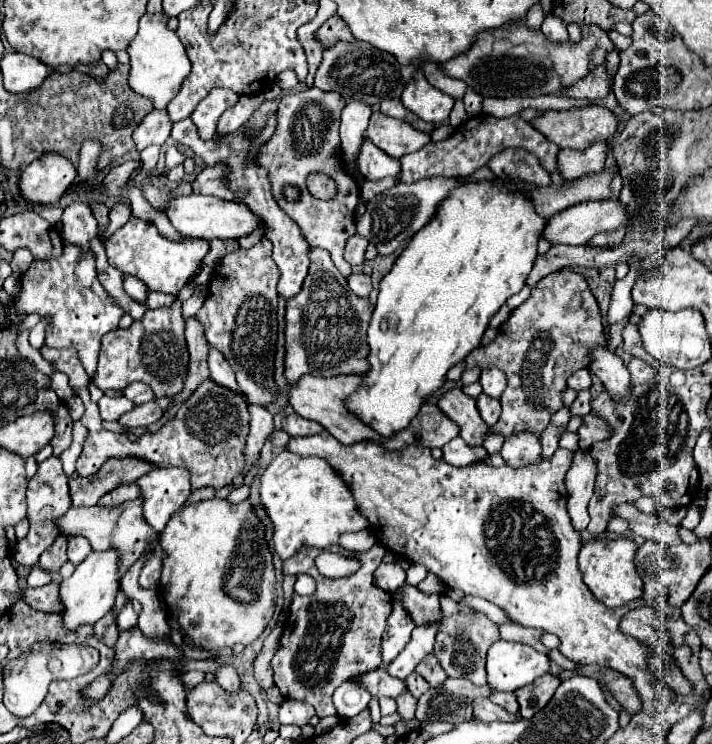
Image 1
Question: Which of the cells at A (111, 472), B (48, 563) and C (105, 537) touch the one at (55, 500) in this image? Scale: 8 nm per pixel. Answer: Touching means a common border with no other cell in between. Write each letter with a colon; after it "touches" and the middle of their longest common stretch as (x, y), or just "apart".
A: touches (69, 491)
B: touches (45, 549)
C: touches (59, 517)

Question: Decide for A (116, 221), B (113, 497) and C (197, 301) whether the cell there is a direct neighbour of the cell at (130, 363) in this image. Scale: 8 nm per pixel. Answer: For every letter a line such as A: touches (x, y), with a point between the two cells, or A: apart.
A: apart
B: apart
C: touches (182, 312)

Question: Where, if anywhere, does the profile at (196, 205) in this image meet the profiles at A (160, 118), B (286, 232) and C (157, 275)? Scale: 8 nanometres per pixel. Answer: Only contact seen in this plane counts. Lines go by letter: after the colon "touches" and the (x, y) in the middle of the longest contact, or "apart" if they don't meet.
A: apart
B: touches (251, 210)
C: touches (199, 238)

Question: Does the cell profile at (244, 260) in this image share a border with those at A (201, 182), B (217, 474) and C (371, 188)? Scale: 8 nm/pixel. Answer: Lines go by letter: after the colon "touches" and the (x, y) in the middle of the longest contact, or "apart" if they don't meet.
A: apart
B: touches (245, 397)
C: apart

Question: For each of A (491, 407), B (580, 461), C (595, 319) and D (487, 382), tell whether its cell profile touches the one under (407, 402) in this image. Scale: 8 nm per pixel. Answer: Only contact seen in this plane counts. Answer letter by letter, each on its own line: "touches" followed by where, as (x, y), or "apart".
A: apart
B: apart
C: touches (471, 351)
D: apart

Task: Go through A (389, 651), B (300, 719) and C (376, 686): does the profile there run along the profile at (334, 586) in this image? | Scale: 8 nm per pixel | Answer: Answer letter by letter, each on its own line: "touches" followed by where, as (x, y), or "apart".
A: touches (383, 633)
B: touches (303, 701)
C: touches (368, 671)

